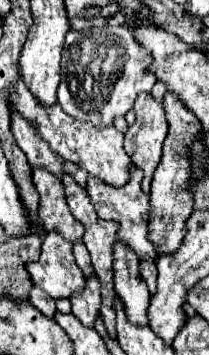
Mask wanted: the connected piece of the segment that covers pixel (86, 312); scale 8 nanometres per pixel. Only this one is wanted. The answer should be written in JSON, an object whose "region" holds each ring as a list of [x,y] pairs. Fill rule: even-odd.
{"region":[[[97,277],[87,279],[87,287],[83,289],[83,295],[71,295],[71,313],[87,327],[95,327],[95,321],[99,319],[99,309],[101,309],[101,291],[99,291],[99,281]]]}

